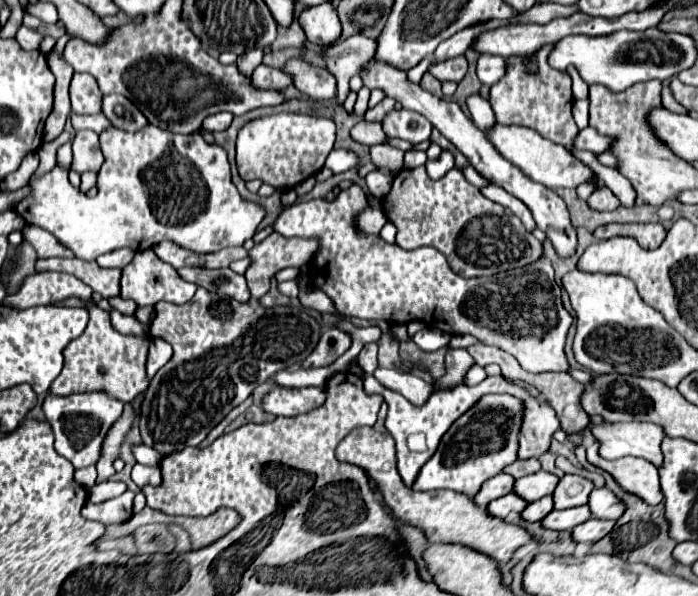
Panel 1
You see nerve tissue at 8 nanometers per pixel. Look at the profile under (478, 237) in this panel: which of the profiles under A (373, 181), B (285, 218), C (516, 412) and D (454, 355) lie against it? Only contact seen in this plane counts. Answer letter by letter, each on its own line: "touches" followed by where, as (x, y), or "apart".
A: touches (390, 188)
B: touches (459, 274)
C: apart
D: apart

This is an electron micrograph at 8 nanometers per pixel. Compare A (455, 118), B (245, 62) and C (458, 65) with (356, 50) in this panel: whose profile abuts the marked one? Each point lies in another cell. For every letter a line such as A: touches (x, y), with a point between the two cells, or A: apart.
A: touches (365, 64)
B: apart
C: apart

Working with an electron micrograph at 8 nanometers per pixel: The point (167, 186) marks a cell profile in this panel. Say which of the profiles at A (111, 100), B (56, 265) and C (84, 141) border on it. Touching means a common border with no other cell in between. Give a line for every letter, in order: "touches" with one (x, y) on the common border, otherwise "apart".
A: touches (128, 130)
B: touches (84, 259)
C: touches (102, 154)

